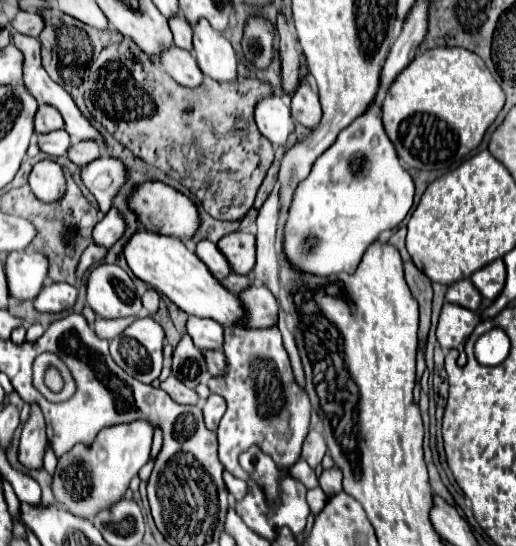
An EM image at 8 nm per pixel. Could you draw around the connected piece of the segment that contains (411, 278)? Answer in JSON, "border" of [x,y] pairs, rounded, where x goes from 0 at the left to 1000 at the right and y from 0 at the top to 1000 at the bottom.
{"border":[[[798,480],[783,484],[783,509],[787,520],[798,535],[798,542],[806,542],[810,564],[814,564],[814,604],[810,604],[810,623],[826,626],[826,612],[833,601],[833,564],[837,564],[837,524],[833,513],[802,491]]]}

